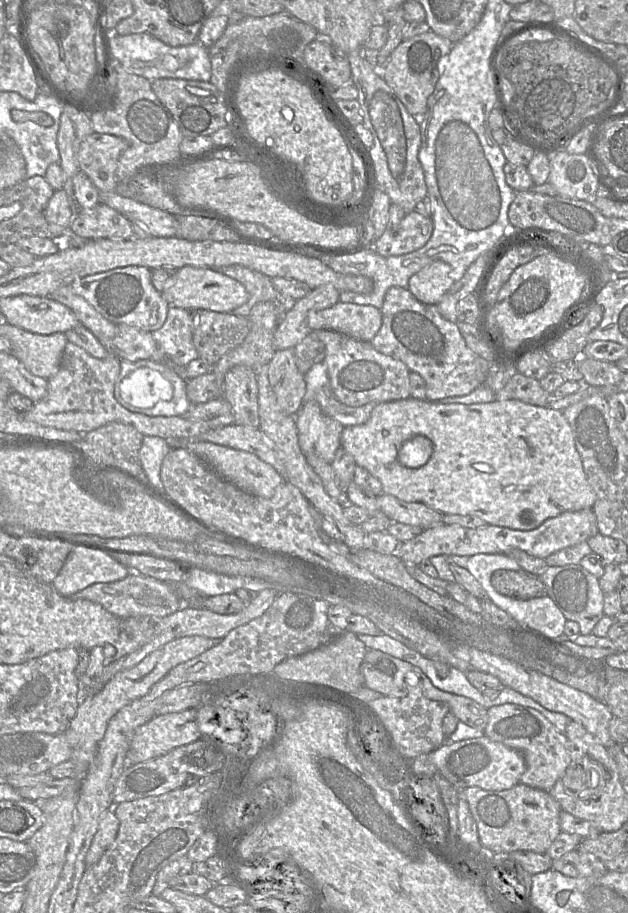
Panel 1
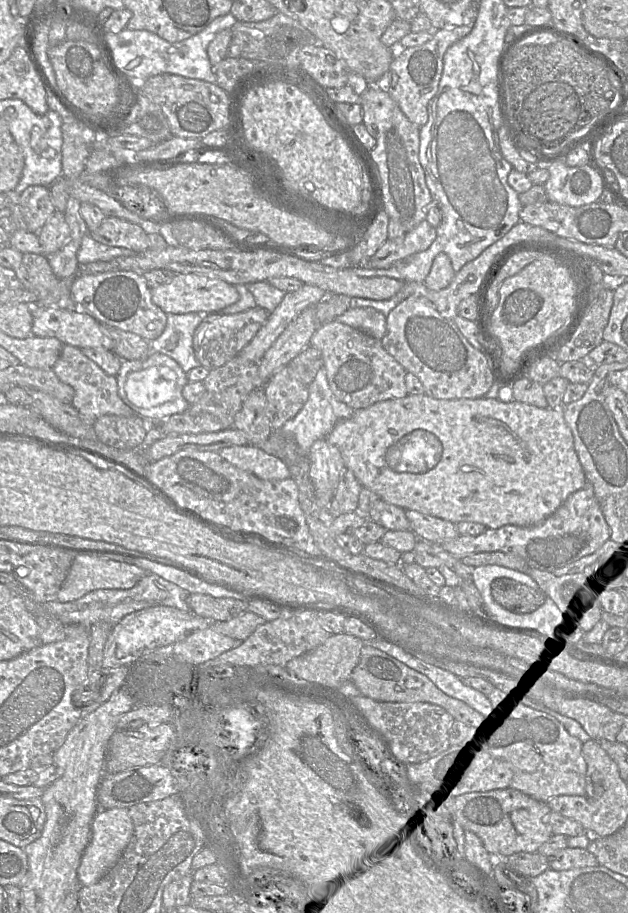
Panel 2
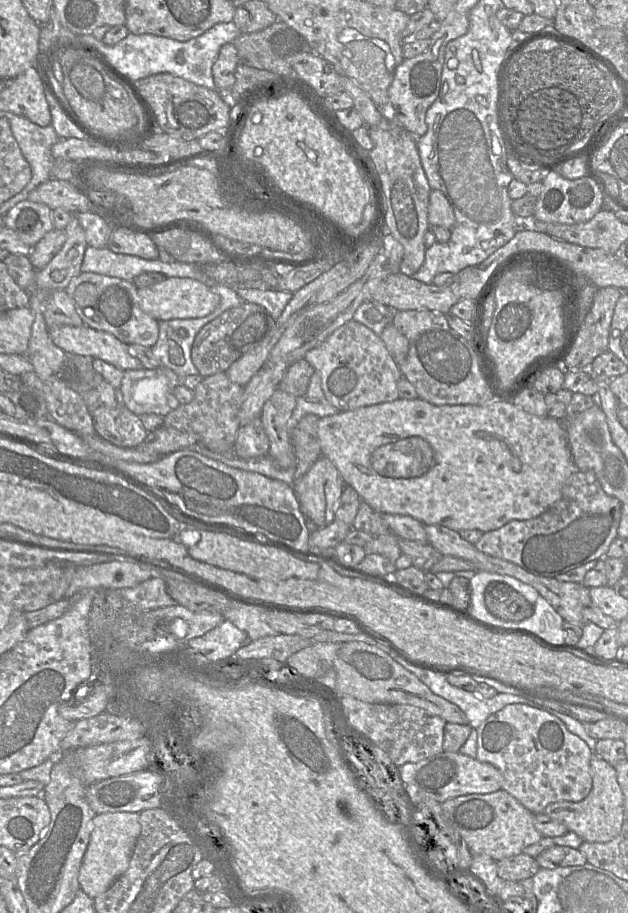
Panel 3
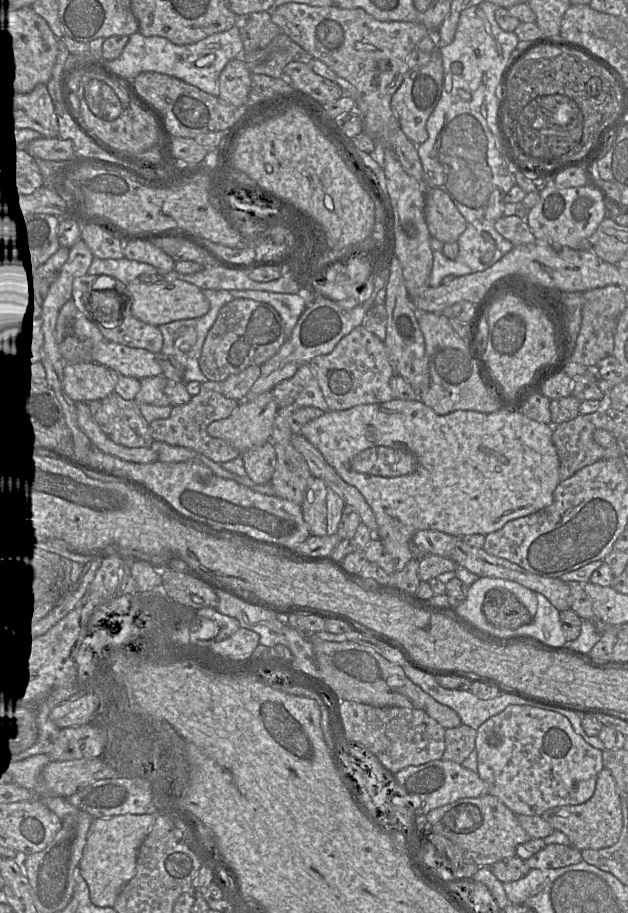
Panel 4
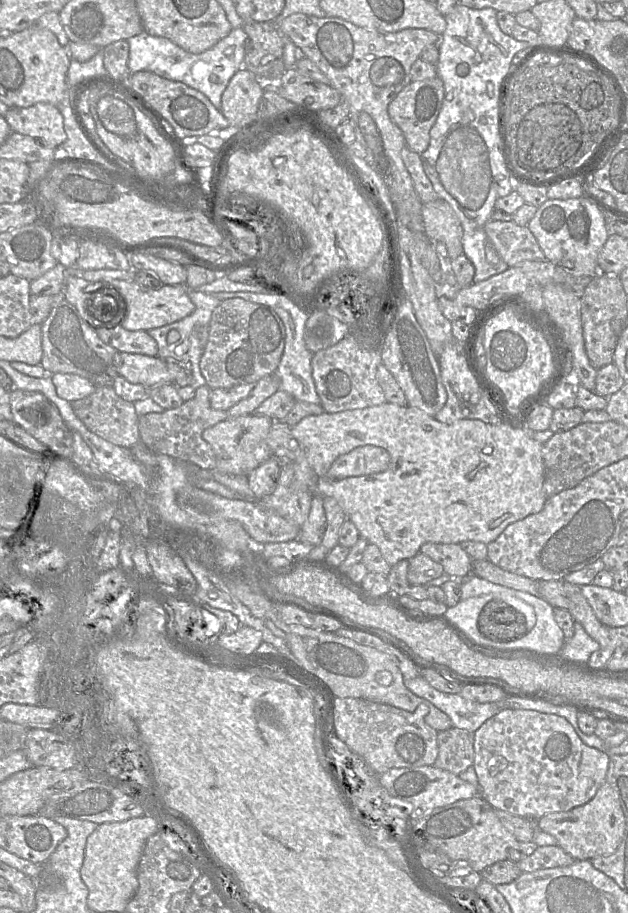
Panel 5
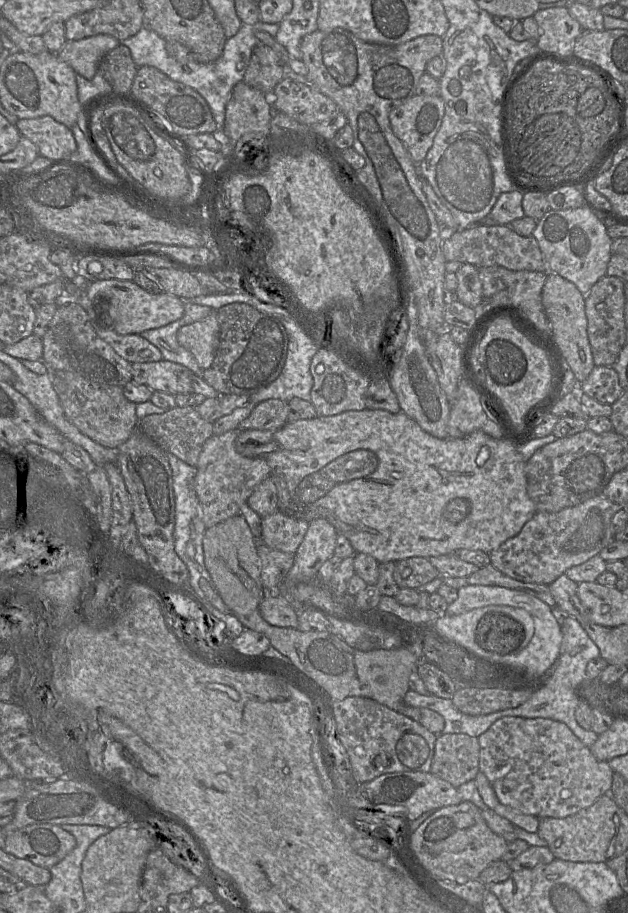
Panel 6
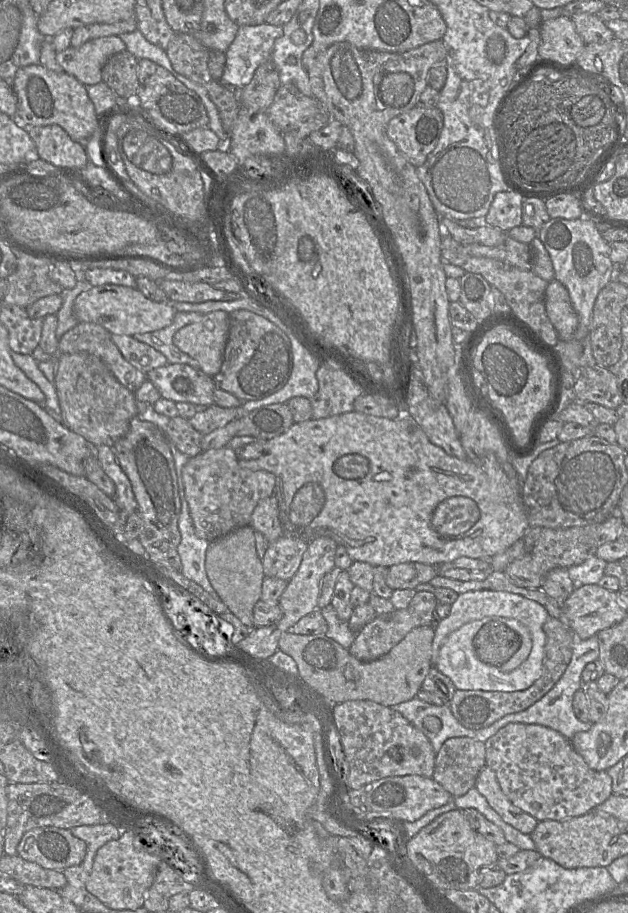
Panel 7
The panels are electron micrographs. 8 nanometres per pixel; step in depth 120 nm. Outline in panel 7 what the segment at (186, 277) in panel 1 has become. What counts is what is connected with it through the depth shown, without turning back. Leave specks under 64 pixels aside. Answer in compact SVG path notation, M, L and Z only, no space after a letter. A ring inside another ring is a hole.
M115 284L91 286L81 292L74 301L73 310L78 322L95 323L111 334L128 336L165 328L172 323L177 313L170 301L155 302L146 298L136 287Z

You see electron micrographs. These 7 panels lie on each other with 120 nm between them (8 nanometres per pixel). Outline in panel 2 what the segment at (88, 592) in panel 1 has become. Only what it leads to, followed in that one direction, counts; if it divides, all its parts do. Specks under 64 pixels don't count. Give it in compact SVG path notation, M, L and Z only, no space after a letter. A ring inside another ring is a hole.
M147 573L130 589L98 589L70 602L51 601L41 605L48 614L64 625L82 624L90 626L96 622L107 622L114 625L126 615L148 607L168 606L182 611L190 611L186 602L187 594L176 584L155 574Z

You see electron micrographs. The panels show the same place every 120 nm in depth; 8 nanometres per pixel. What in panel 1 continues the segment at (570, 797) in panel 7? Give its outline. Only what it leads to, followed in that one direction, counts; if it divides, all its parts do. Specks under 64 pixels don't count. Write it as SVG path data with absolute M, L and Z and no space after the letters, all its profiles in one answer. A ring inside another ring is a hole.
M512 703L490 707L484 735L523 755L526 770L519 783L533 788L549 792L554 784L562 779L571 763L568 740L564 733L559 732L542 713L531 707Z

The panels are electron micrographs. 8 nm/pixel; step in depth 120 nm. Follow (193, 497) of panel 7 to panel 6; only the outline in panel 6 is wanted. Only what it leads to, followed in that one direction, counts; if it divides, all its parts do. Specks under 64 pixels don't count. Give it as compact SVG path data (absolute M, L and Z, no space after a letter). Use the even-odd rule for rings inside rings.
M239 428L221 435L212 435L204 443L196 465L194 490L200 502L206 528L240 514L240 507L247 502L254 489L267 477L271 468L263 457L245 457L236 449Z

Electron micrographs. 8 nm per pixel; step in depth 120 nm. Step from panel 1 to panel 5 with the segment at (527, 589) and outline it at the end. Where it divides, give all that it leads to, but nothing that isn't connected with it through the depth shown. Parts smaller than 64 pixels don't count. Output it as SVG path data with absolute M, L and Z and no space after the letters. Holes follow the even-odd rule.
M501 600L485 604L478 617L478 629L486 637L497 641L511 641L527 634L532 623L518 609Z

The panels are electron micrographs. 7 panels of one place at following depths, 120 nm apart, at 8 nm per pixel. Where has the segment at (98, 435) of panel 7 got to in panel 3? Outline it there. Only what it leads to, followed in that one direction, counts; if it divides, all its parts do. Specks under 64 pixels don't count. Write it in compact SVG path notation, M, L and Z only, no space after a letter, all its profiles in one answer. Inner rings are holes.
M124 404L115 408L98 407L91 415L96 433L117 446L137 447L148 435L140 417Z

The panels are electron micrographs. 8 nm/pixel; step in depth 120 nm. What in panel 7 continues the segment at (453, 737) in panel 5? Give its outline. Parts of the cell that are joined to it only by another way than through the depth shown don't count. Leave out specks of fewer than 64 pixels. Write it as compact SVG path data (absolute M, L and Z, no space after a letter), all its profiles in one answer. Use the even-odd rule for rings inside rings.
M468 737L447 739L436 754L432 778L453 797L466 794L486 766L485 743Z

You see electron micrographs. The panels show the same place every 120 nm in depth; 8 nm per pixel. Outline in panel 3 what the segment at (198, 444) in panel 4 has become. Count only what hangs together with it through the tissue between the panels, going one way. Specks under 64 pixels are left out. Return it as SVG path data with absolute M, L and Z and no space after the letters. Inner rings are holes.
M226 371L204 377L194 390L194 398L188 404L180 404L164 417L164 427L174 428L196 435L200 442L215 452L233 449L240 428L239 411L243 402L244 386L232 382Z

